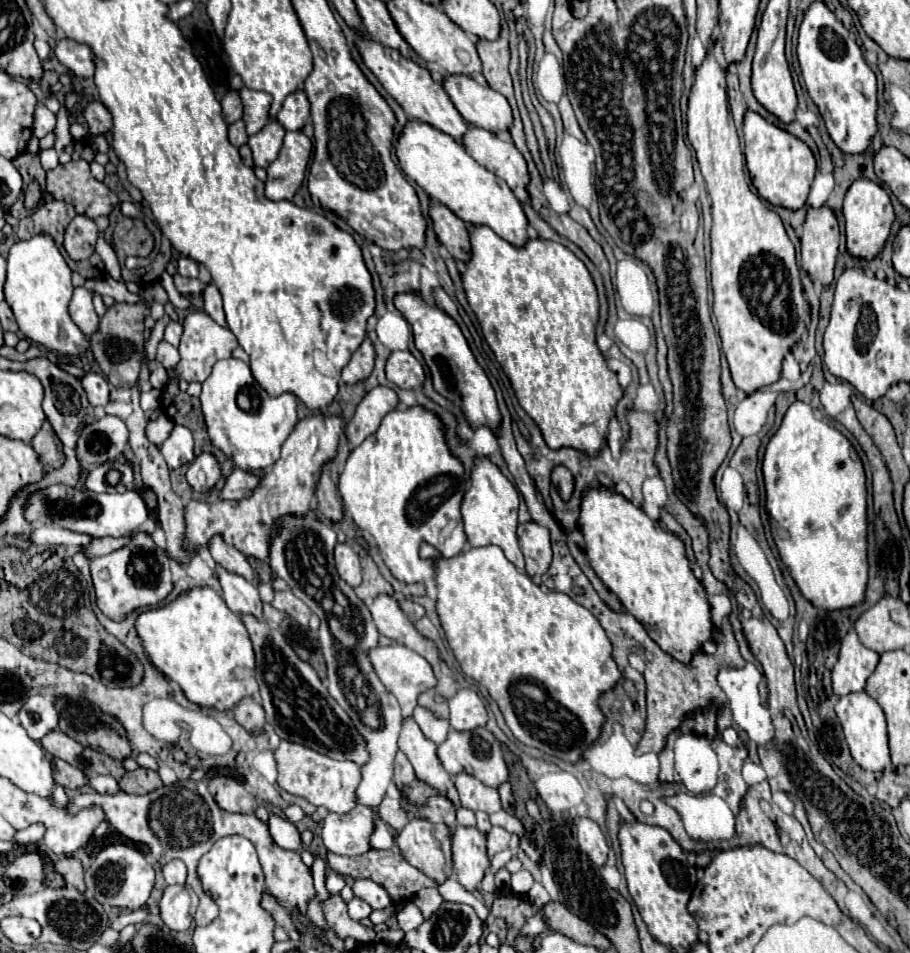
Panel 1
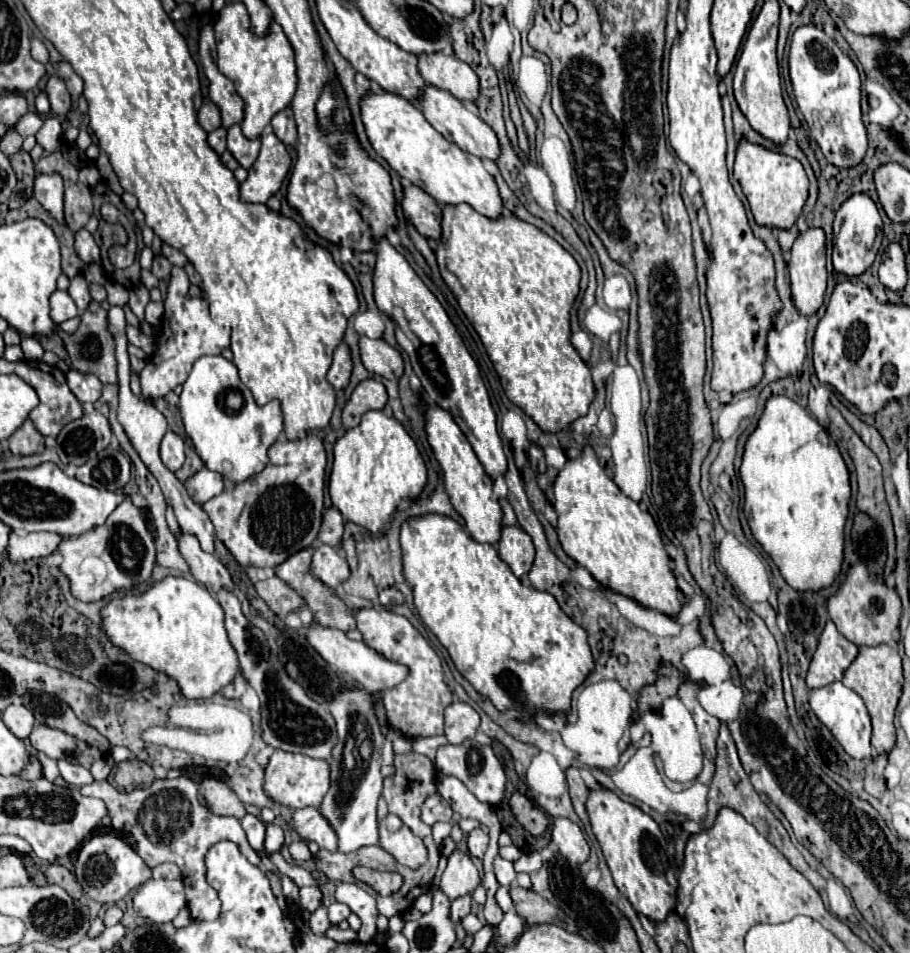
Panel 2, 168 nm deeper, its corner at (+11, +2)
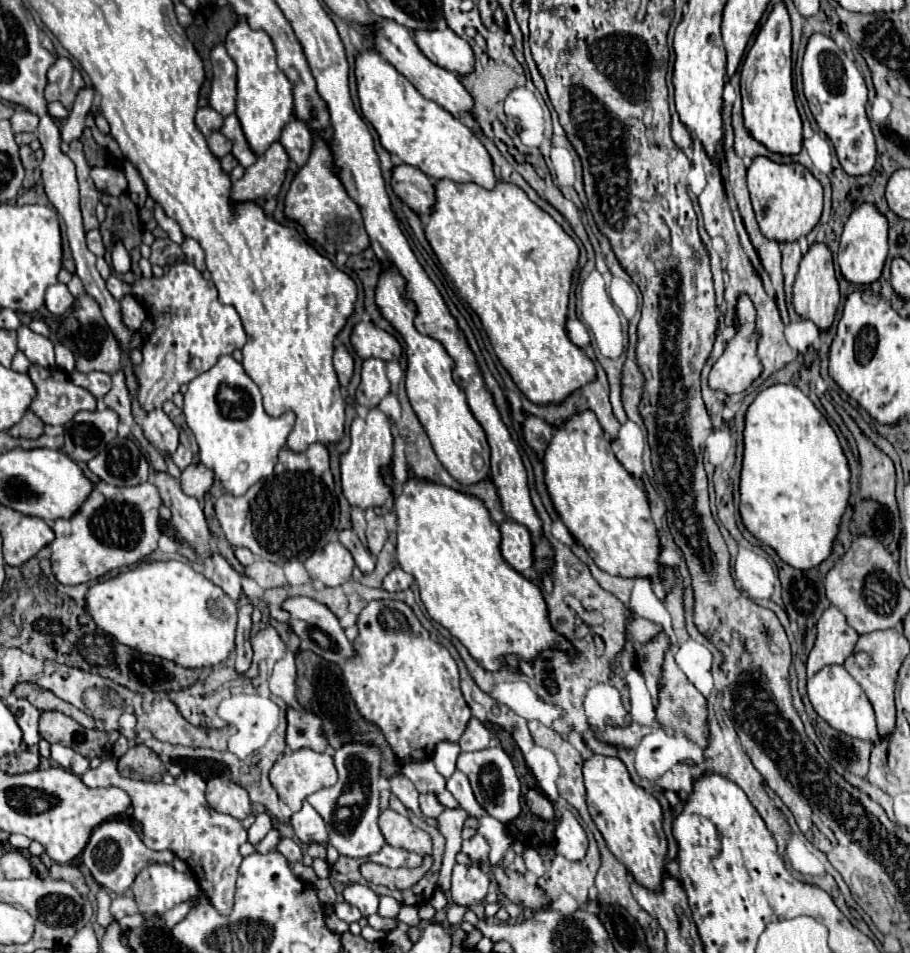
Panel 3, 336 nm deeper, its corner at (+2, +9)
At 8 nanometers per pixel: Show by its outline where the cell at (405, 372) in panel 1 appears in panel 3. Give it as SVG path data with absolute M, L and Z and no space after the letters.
M358 322L352 330L352 344L360 358L380 358L384 362L400 362L400 342L372 322Z

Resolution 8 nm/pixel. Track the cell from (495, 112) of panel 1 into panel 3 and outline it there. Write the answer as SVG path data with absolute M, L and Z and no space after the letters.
M416 30L414 40L422 54L444 70L460 76L474 72L474 52L470 44L448 30Z

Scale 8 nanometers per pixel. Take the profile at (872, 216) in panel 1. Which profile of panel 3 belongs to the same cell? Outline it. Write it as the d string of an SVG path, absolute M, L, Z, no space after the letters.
M872 202L860 204L846 220L844 232L840 238L838 264L842 276L852 284L872 284L880 278L884 260L888 256L888 220Z

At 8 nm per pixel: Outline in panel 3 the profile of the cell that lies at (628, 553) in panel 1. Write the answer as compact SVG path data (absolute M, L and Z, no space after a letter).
M592 412L572 416L556 430L544 452L544 472L558 516L598 568L624 578L662 578L660 538L646 492L616 460Z

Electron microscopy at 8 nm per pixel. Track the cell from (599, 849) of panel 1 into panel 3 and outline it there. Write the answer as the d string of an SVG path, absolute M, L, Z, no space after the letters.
M566 810L556 826L556 852L568 860L582 860L586 856L588 836L580 826L578 818Z

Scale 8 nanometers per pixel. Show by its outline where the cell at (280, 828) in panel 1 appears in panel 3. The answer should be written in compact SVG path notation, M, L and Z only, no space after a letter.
M272 828L268 834L266 834L266 838L256 846L256 852L260 852L260 854L266 854L266 852L270 852L270 850L274 850L276 846L278 846L278 842L280 842L280 838L282 838L282 834L276 830L276 828Z

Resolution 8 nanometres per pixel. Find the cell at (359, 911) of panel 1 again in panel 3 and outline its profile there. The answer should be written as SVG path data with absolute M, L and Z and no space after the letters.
M338 902L338 904L334 904L334 910L336 910L336 914L338 914L338 918L340 920L344 920L344 922L358 922L360 920L360 910L356 908L356 906L350 906L348 902Z

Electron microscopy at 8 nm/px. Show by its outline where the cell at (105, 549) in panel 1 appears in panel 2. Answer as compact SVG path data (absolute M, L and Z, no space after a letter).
M11 533L9 545L5 549L7 559L13 563L23 563L29 559L39 559L51 555L57 545L61 543L61 537L57 533Z

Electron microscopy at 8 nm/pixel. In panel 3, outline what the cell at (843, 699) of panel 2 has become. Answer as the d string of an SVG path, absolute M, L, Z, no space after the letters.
M826 666L822 668L814 678L808 680L808 698L818 712L832 728L866 742L878 742L880 736L876 732L876 720L874 710L870 706L870 700L866 698L860 684L846 672L844 666Z

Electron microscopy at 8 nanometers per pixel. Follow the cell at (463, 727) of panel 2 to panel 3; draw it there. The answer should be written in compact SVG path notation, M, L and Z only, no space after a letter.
M472 716L458 744L460 744L462 750L470 752L470 750L482 750L482 748L486 748L488 740L490 740L490 732L486 730L486 726L476 716Z

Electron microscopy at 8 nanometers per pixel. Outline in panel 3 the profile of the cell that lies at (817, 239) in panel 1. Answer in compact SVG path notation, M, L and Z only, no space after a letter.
M814 242L810 246L810 250L802 256L800 270L796 274L794 308L800 316L812 320L820 330L826 330L834 322L838 302L840 302L840 290L838 290L838 280L836 280L836 274L834 274L832 252L824 242Z

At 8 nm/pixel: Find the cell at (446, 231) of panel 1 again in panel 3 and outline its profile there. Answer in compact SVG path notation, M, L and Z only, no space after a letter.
M400 164L392 174L392 190L418 216L428 218L434 208L434 182L418 168Z

